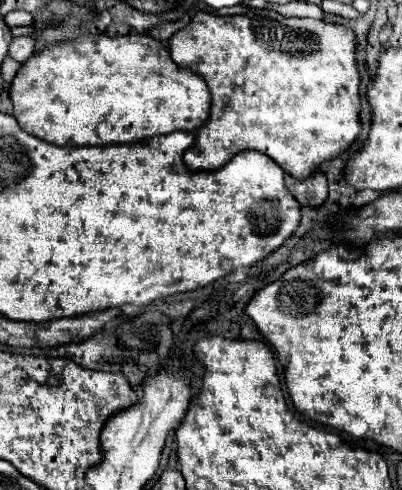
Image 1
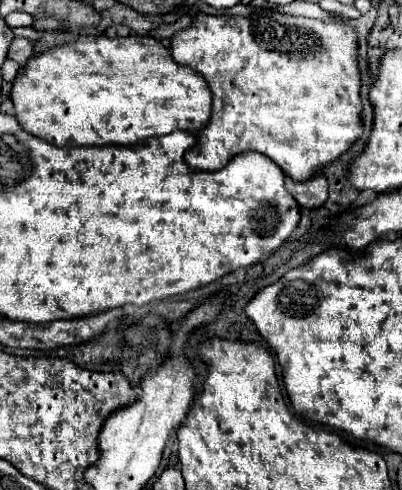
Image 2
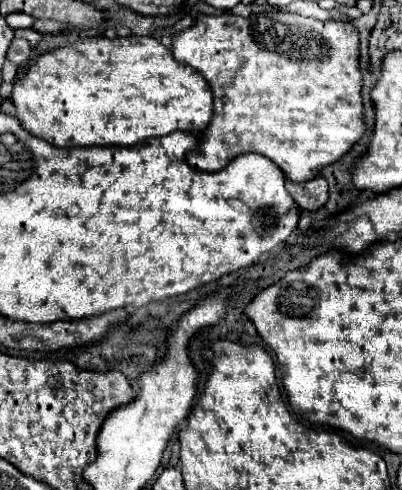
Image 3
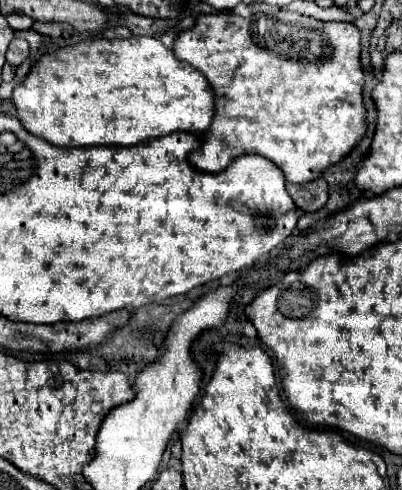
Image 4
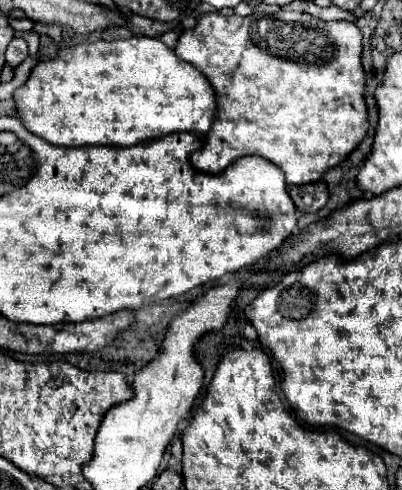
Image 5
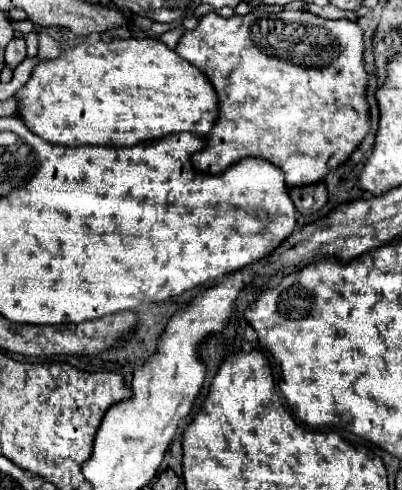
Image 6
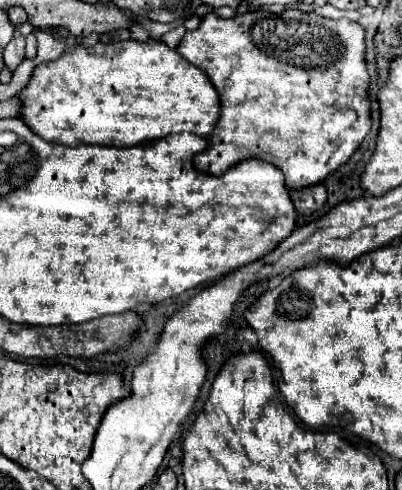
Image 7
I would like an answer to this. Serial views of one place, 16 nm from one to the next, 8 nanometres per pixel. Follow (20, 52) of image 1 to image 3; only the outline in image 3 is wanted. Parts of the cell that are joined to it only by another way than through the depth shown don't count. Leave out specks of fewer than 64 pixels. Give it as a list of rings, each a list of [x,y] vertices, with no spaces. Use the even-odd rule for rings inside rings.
[[[14,38],[10,42],[6,60],[14,62],[14,64],[24,64],[28,58],[30,58],[30,44],[24,38]]]

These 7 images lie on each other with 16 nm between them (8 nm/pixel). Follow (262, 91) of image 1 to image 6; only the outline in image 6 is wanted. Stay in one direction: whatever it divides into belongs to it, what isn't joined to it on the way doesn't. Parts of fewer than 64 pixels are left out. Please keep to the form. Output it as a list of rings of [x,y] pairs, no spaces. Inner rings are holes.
[[[270,6],[268,10],[254,10],[254,12],[246,14],[246,16],[234,14],[230,18],[222,18],[222,16],[214,14],[214,12],[210,12],[210,14],[200,18],[200,24],[198,24],[196,30],[188,30],[182,36],[182,40],[176,46],[176,52],[184,60],[188,60],[192,66],[202,70],[208,76],[208,80],[212,82],[212,86],[216,88],[216,92],[218,92],[218,104],[220,104],[218,122],[214,124],[212,132],[208,134],[206,148],[192,156],[192,164],[200,172],[220,176],[220,174],[226,172],[226,168],[230,168],[238,160],[248,158],[248,156],[256,156],[256,158],[268,160],[270,164],[278,166],[286,174],[288,188],[306,186],[306,184],[318,184],[318,182],[322,182],[326,178],[328,172],[336,170],[340,164],[344,164],[352,156],[352,152],[360,146],[360,142],[364,140],[364,136],[370,130],[370,106],[368,106],[368,100],[366,100],[368,72],[364,68],[364,32],[352,20],[346,20],[346,18],[342,18],[342,20],[324,20],[324,18],[318,18],[318,16],[310,14],[310,12],[286,10],[286,8],[278,12],[278,8],[274,8],[274,6]]]

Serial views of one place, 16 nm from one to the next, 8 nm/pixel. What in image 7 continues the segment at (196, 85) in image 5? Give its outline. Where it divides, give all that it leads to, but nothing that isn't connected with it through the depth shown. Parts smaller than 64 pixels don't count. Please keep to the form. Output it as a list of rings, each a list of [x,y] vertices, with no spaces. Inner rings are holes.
[[[160,40],[96,42],[94,46],[78,44],[74,50],[64,52],[62,58],[36,66],[28,86],[20,92],[20,98],[24,102],[22,116],[28,128],[40,138],[64,146],[98,144],[128,148],[176,132],[192,132],[208,138],[212,128],[216,128],[216,120],[220,120],[220,98],[208,76]]]

